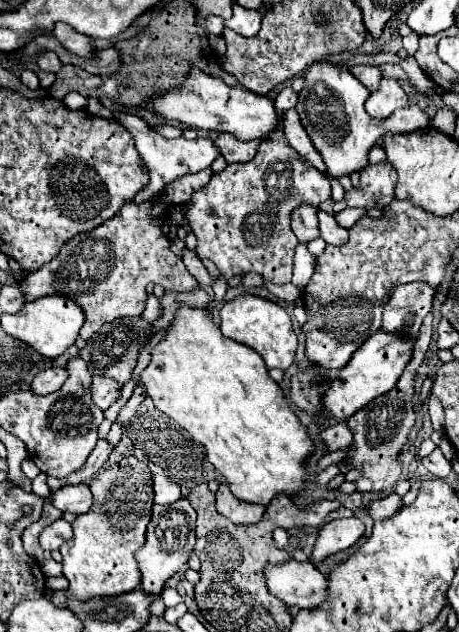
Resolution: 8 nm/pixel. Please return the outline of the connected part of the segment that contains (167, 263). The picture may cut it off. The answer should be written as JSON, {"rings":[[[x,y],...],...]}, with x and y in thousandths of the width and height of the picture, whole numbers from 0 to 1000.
{"rings":[[[460,266],[438,275],[407,275],[381,282],[359,294],[342,316],[316,323],[277,320],[237,351],[224,351],[198,367],[168,370],[129,396],[129,402],[81,430],[59,434],[41,456],[50,459],[54,478],[72,478],[89,468],[142,468],[155,478],[172,478],[185,509],[172,532],[194,538],[224,513],[246,509],[264,500],[303,500],[316,487],[320,453],[351,449],[373,462],[407,462],[429,456],[429,443],[407,430],[394,408],[368,392],[368,377],[355,370],[355,354],[377,326],[407,320],[420,301],[447,294],[464,278]]]}

